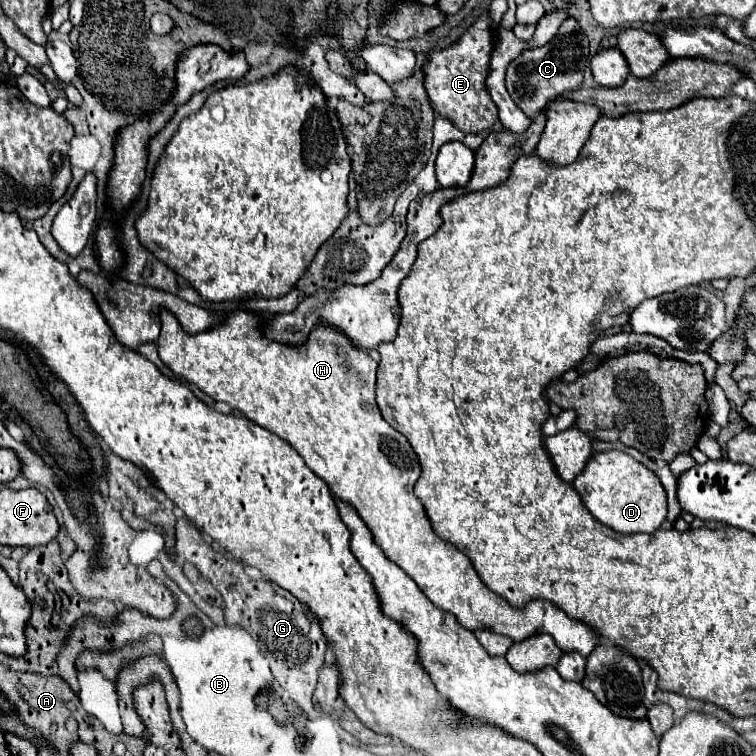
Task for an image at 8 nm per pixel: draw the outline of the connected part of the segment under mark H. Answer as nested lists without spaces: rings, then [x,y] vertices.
[[[237,309],[229,313],[221,325],[205,333],[187,335],[173,313],[161,311],[161,335],[157,341],[159,357],[175,375],[181,375],[183,379],[195,383],[215,401],[227,403],[247,419],[289,441],[293,449],[305,459],[307,467],[329,485],[331,493],[359,513],[367,529],[371,529],[375,543],[383,549],[385,557],[399,565],[437,607],[453,613],[461,625],[471,631],[495,631],[499,635],[511,637],[513,641],[523,641],[537,633],[549,633],[563,653],[579,651],[583,657],[587,657],[595,649],[599,641],[595,629],[591,629],[583,621],[569,619],[557,605],[547,599],[531,599],[525,609],[511,607],[497,593],[485,587],[467,555],[437,537],[425,513],[425,507],[421,507],[421,501],[413,491],[417,479],[421,477],[419,459],[409,441],[383,421],[375,403],[377,361],[369,353],[359,351],[345,335],[327,325],[317,325],[311,331],[307,343],[295,349],[291,345],[267,339],[261,333],[259,323],[259,315]]]

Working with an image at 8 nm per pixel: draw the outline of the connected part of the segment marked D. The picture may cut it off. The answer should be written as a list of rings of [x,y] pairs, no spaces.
[[[623,451],[593,453],[591,461],[585,463],[583,473],[577,477],[577,481],[573,481],[573,487],[597,521],[623,535],[653,533],[665,521],[667,515],[665,489],[645,465],[641,465]]]

